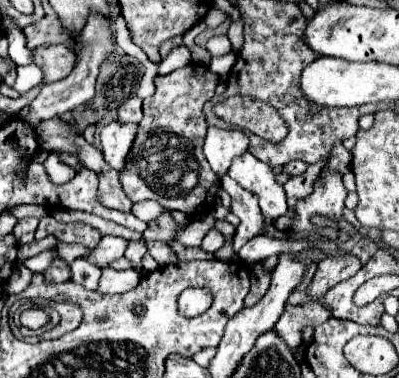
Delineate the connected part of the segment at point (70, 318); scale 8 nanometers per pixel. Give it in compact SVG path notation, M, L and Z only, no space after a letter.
M46 301L48 307L56 309L60 313L60 325L50 329L50 331L44 331L40 337L42 339L58 339L60 335L76 329L82 321L82 309L78 303L70 303L70 301L64 301L64 303L58 303L58 301Z

